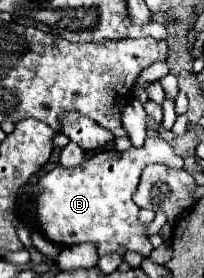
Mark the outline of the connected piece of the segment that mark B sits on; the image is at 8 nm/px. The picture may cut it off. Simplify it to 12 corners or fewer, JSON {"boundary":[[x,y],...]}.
{"boundary":[[164,139],[58,165],[36,197],[44,237],[98,255],[154,247],[132,201],[150,163],[184,167]]}

